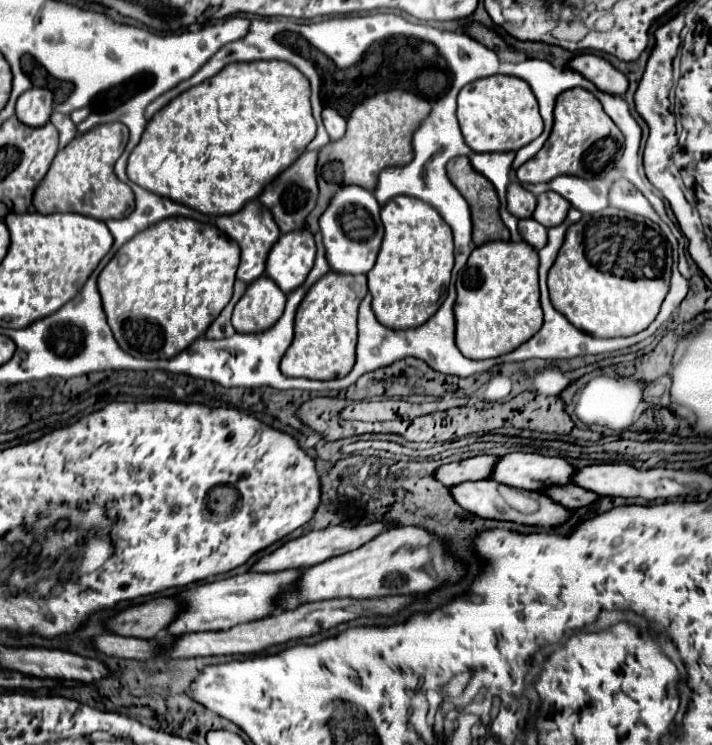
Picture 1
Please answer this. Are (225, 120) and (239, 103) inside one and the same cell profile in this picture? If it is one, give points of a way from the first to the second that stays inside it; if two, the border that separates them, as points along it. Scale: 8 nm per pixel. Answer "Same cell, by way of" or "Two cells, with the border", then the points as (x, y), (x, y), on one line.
Same cell, by way of (232, 112)

